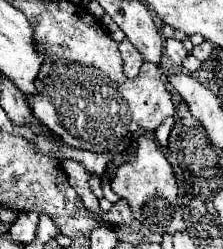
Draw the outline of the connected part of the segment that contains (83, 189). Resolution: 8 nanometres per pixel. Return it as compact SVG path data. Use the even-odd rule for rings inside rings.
M70 159L63 161L62 167L68 175L70 185L74 187L86 209L95 215L99 215L101 213L99 200L89 187L86 169L81 164Z

